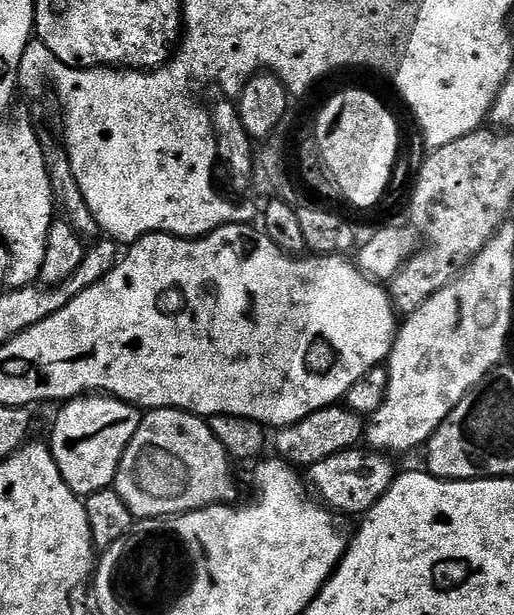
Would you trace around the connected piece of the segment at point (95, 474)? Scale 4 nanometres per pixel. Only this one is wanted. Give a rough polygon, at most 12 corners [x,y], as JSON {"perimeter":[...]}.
{"perimeter":[[103,393],[69,399],[50,446],[81,497],[112,487],[140,424]]}

